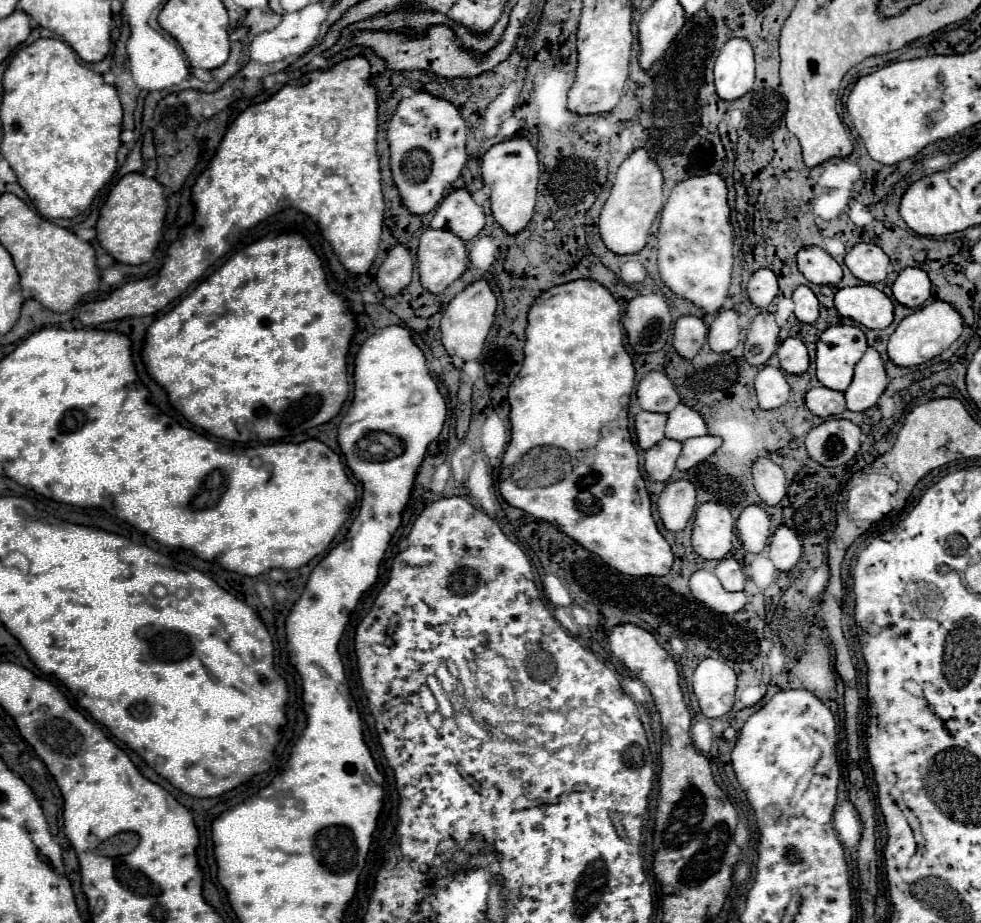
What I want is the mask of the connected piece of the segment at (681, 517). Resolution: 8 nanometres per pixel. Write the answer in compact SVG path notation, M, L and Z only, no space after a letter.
M670 481L658 499L658 513L668 531L682 531L696 509L696 489L690 481Z

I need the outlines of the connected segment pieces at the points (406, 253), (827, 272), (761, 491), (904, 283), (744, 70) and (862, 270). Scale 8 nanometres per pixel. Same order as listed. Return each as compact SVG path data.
M398 243L396 247L390 249L386 261L378 269L376 281L386 295L396 295L410 283L412 271L414 271L414 261L410 249Z
M804 247L798 251L800 273L818 285L836 285L842 279L842 267L830 253L820 247Z
M760 457L752 465L754 475L754 487L760 499L766 505L776 505L786 495L786 479L780 465L776 465L772 459Z
M906 267L900 271L898 279L892 285L892 293L898 303L918 309L922 307L930 295L932 295L932 283L928 279L928 273L918 267Z
M732 37L722 49L714 65L716 93L726 99L746 95L754 85L754 49L748 39Z
M858 243L846 253L846 267L864 283L878 283L888 277L888 255L874 243Z

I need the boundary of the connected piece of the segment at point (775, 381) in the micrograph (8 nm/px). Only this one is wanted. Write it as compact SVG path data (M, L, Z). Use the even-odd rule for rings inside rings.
M764 365L756 375L756 395L762 409L782 407L790 397L790 385L784 377L784 371Z

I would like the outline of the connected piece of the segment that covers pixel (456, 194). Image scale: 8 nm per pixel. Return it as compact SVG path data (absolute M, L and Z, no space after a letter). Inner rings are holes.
M454 189L440 207L430 223L432 229L450 229L464 241L474 239L486 223L484 207L478 205L468 189Z

